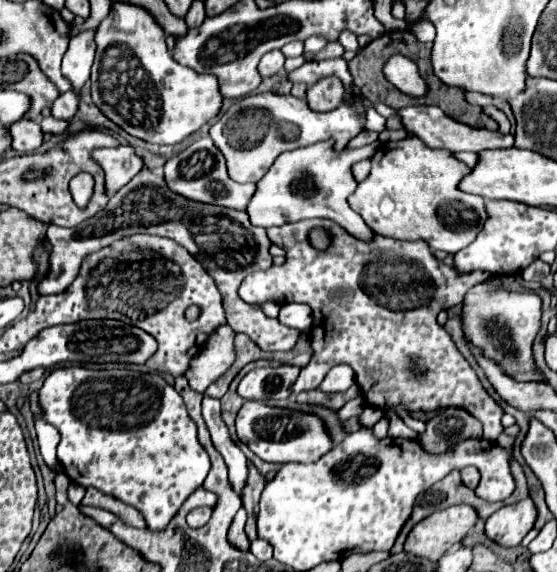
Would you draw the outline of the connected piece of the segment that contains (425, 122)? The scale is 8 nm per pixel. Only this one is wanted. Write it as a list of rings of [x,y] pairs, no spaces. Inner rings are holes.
[[[381,102],[373,104],[373,108],[383,116],[383,118],[391,118],[391,116],[399,116],[403,128],[409,134],[415,134],[417,138],[421,138],[427,146],[431,148],[445,148],[451,152],[459,152],[459,150],[469,150],[469,152],[479,152],[485,148],[511,148],[513,146],[513,136],[511,134],[501,134],[499,130],[489,132],[485,128],[467,128],[461,122],[451,120],[449,116],[445,116],[441,112],[441,108],[437,106],[409,106],[409,108],[401,108],[401,110],[393,110]]]

